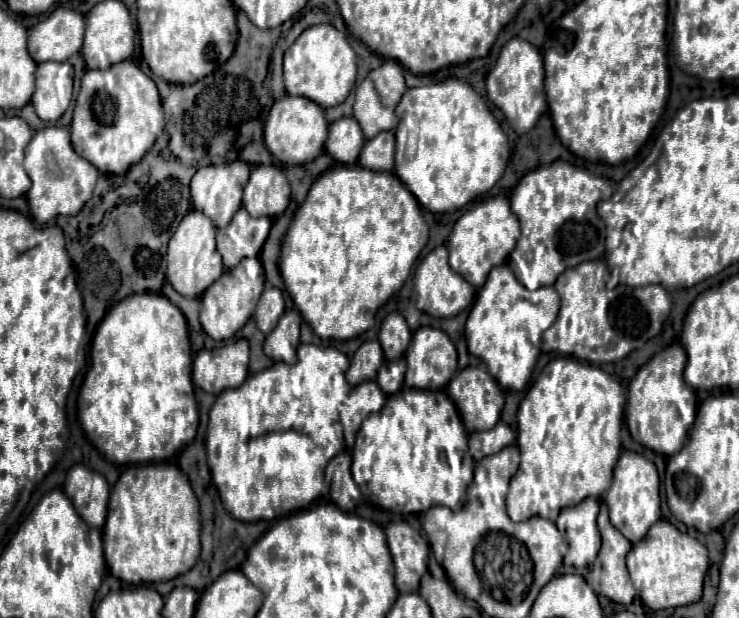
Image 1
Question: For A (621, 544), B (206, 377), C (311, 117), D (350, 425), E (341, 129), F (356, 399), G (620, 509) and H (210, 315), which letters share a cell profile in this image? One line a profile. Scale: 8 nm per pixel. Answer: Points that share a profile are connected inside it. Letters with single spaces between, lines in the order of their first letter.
A
B
C
D F
E
G
H

